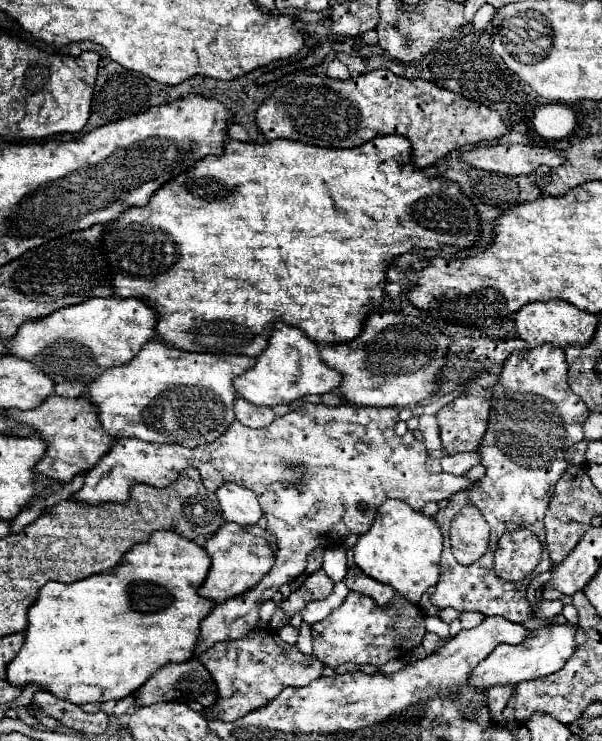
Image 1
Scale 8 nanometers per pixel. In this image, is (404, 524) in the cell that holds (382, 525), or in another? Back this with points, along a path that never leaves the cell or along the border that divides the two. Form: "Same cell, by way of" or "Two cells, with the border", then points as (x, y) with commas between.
Same cell, by way of (386, 529)

